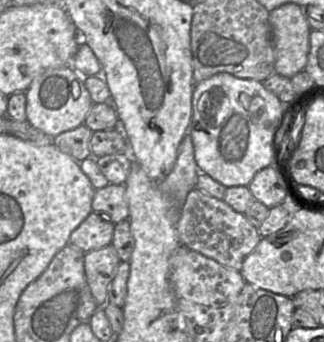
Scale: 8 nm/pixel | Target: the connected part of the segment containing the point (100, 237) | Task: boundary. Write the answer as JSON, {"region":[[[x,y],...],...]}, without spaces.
{"region":[[[92,211],[71,233],[68,244],[90,252],[111,245],[113,235],[114,224],[105,222],[99,213]]]}

